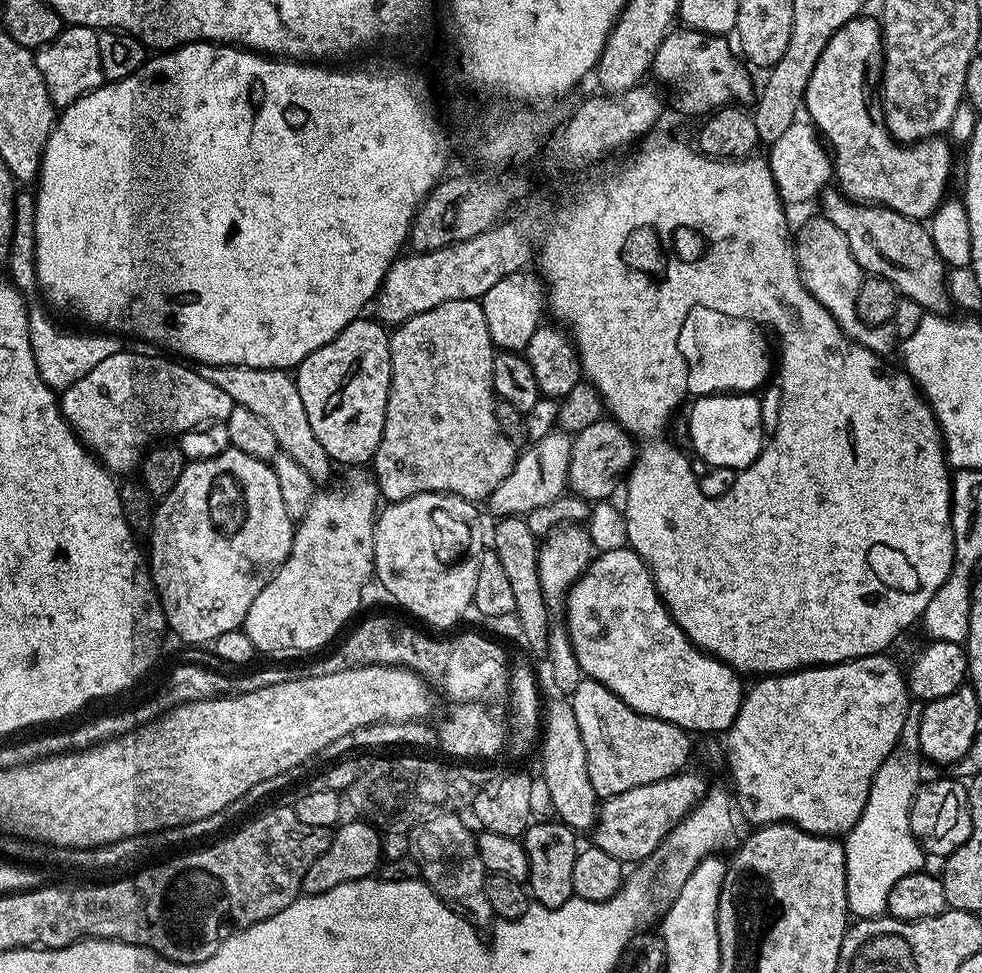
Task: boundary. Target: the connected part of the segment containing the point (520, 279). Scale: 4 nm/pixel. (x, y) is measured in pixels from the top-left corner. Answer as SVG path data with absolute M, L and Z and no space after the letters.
M521 270L512 272L509 276L502 276L495 284L486 290L486 294L481 296L479 301L482 306L482 314L486 314L486 330L490 330L490 338L493 345L501 352L518 352L523 353L526 342L534 338L534 330L542 327L543 316L546 316L546 285L539 275L531 271Z

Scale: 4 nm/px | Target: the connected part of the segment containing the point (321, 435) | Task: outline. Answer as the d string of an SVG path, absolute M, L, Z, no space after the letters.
M357 318L349 322L333 340L326 342L326 346L314 350L314 354L310 354L294 369L298 394L302 398L302 406L306 406L306 418L310 418L310 426L318 442L322 442L322 450L326 450L326 454L337 465L367 465L376 455L384 429L386 402L392 377L388 341L390 332L379 319L364 319Z

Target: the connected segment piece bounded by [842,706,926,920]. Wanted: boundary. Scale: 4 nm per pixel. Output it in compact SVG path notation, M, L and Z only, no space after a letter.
M909 707L908 717L902 726L902 734L896 751L888 755L886 762L882 762L878 774L874 774L870 794L866 798L866 806L862 810L862 818L858 818L858 822L842 840L846 854L846 902L849 913L856 920L872 920L876 916L885 915L888 911L890 890L894 890L894 886L902 878L906 878L906 874L914 874L925 867L926 853L910 830L910 806L922 783L922 777L920 777L922 760L918 755L920 751L918 726L921 718L922 707Z

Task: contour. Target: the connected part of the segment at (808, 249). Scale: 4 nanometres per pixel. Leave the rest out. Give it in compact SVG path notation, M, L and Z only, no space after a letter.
M815 214L800 229L794 232L796 261L800 267L800 277L806 290L838 322L838 326L855 344L866 346L876 355L887 357L888 352L895 353L898 348L898 337L892 324L865 324L858 310L858 290L866 279L866 274L858 266L846 242L846 234L834 226L823 214Z

